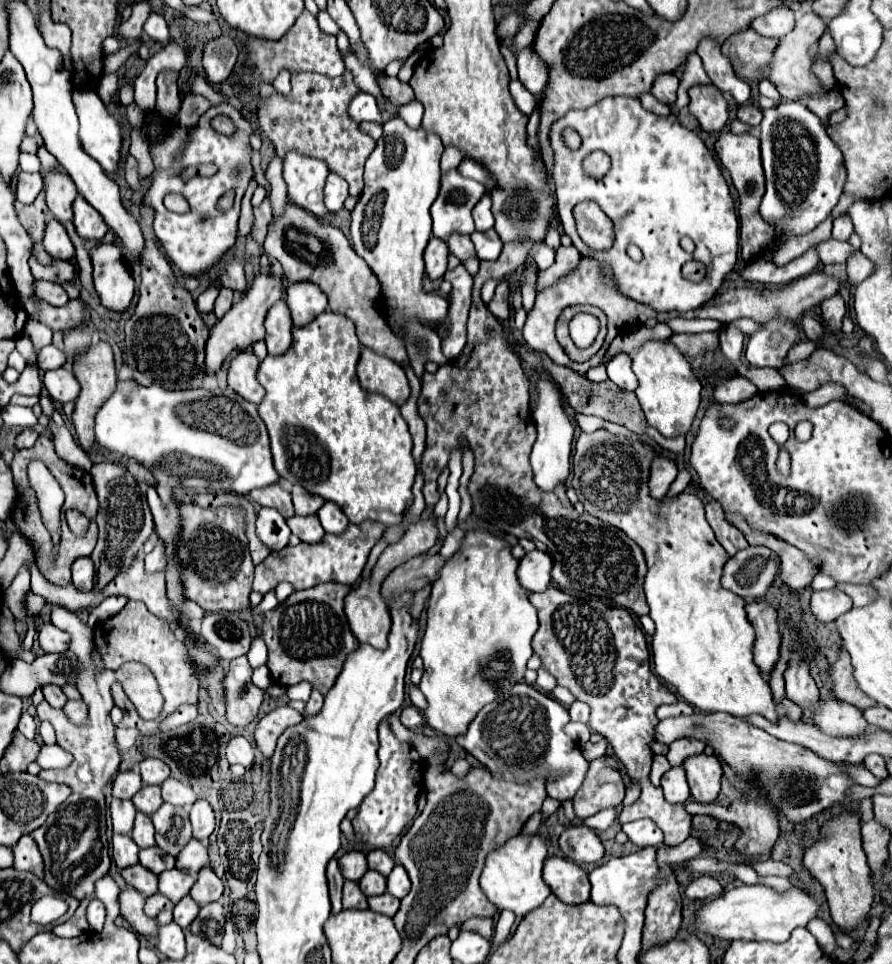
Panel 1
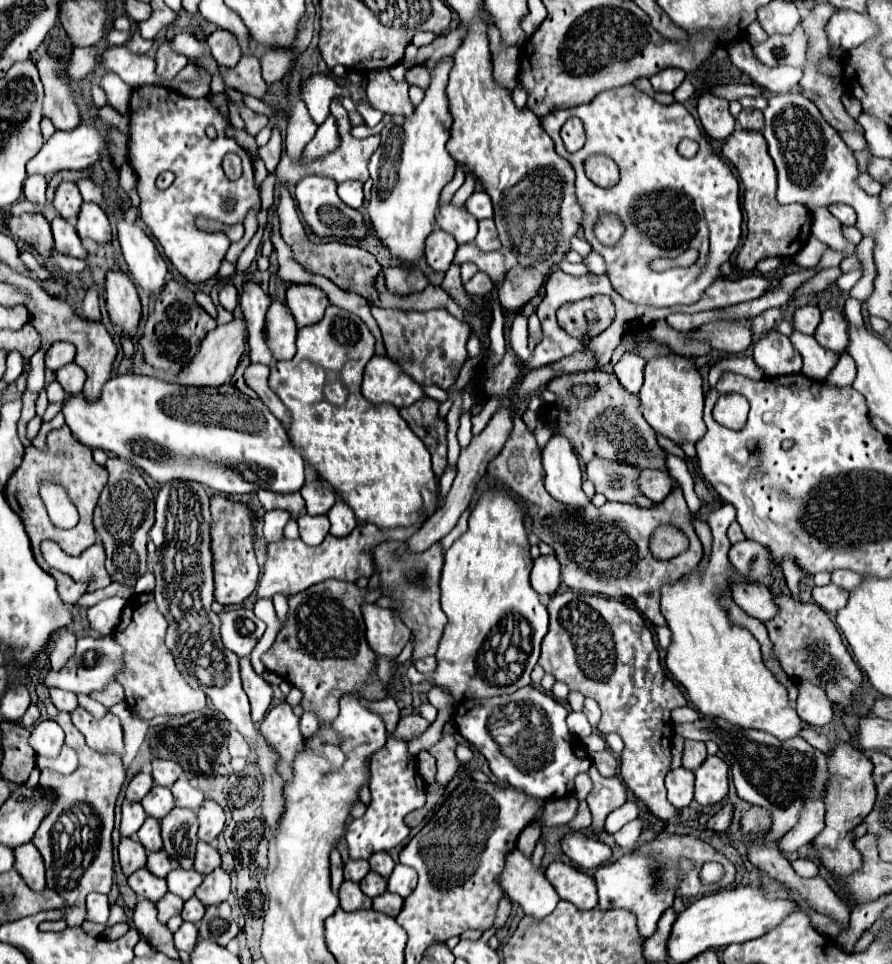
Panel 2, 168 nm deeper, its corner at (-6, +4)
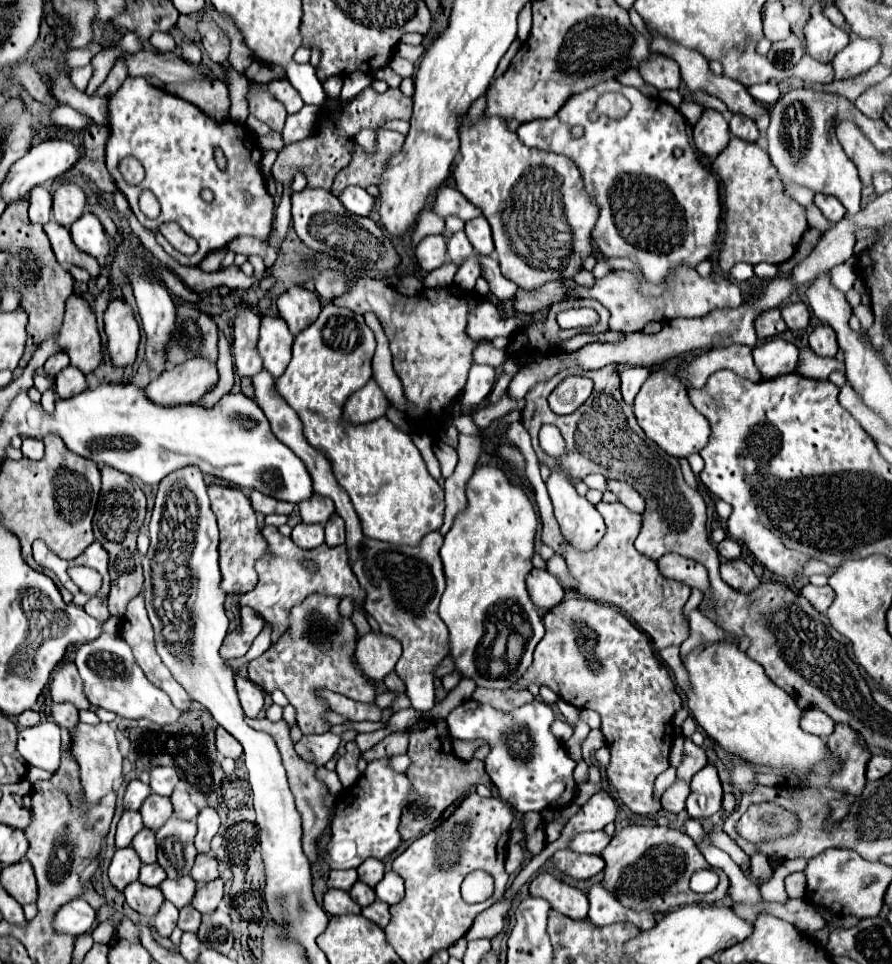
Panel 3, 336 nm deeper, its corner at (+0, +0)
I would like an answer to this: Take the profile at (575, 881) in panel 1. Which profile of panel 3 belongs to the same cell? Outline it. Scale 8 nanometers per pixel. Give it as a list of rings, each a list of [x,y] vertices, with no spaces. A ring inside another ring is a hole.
[[[539,873],[529,885],[529,893],[533,897],[547,899],[555,911],[571,919],[585,919],[589,913],[587,893],[563,883],[551,873]]]

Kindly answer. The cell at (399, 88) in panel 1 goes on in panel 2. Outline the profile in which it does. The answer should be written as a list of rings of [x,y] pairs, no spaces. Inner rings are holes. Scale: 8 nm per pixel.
[[[371,71],[367,73],[367,99],[373,109],[389,115],[413,115],[415,107],[407,95],[407,81],[391,79],[389,71]]]

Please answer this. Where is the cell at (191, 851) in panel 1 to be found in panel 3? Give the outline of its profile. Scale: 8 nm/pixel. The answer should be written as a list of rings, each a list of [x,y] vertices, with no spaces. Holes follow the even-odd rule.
[[[197,855],[195,859],[195,865],[191,869],[191,877],[195,881],[211,881],[217,875],[217,859],[211,857],[211,855]]]

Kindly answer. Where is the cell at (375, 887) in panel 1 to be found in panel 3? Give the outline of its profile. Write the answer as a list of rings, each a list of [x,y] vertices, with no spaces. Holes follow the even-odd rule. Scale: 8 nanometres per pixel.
[[[357,881],[357,883],[351,887],[349,895],[351,895],[351,897],[353,897],[361,907],[367,907],[367,905],[371,905],[371,903],[377,899],[373,887],[369,887],[369,885],[361,883],[361,881]]]

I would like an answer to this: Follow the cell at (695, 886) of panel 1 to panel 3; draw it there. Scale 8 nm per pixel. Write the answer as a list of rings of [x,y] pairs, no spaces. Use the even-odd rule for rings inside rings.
[[[631,825],[621,833],[615,833],[611,843],[603,849],[605,877],[603,885],[613,891],[625,907],[633,911],[651,909],[655,913],[665,913],[669,909],[693,903],[715,903],[723,899],[729,887],[729,878],[721,869],[713,869],[719,875],[719,885],[715,891],[699,895],[689,889],[689,879],[699,869],[711,869],[711,865],[695,851],[691,839],[677,829],[669,827],[643,827]]]

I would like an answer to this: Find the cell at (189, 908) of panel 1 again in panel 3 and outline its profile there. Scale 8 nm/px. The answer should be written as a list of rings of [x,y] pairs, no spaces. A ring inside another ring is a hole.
[[[191,905],[179,909],[179,921],[177,921],[177,927],[181,931],[191,931],[191,933],[197,933],[201,925],[201,913],[197,909],[193,909]]]

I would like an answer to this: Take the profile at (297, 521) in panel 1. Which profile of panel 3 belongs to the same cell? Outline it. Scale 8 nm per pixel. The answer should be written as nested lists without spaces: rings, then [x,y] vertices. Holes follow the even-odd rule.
[[[299,523],[293,527],[291,539],[295,545],[299,545],[301,549],[313,549],[323,545],[323,525],[307,525],[307,523]]]

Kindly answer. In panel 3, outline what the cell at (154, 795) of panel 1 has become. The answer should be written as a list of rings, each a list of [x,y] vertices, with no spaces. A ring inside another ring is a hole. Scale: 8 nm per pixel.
[[[153,793],[153,795],[149,795],[145,799],[145,803],[141,805],[139,813],[143,815],[145,827],[149,827],[151,831],[157,831],[165,823],[165,819],[173,815],[173,807],[171,807],[169,797]]]

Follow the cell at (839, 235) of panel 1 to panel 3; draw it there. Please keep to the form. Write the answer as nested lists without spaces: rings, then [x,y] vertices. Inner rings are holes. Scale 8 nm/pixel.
[[[815,195],[815,205],[821,209],[821,213],[831,221],[831,223],[837,223],[845,217],[847,209],[843,207],[841,201],[837,201],[835,197],[825,197],[825,195]]]

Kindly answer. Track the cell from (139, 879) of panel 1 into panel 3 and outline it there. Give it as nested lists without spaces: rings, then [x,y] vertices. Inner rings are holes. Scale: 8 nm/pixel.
[[[139,881],[129,883],[123,893],[125,893],[125,899],[127,899],[129,907],[135,909],[143,917],[153,917],[159,911],[161,903],[165,901],[159,887],[147,887]]]

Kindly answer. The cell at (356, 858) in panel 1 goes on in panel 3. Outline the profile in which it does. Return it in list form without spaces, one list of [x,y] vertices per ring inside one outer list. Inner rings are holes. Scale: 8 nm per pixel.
[[[345,869],[345,871],[331,871],[327,885],[349,891],[355,881],[357,881],[357,869]]]

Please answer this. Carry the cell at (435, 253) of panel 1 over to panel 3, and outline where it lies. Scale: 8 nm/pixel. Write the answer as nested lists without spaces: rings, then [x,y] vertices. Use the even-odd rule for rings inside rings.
[[[429,235],[417,245],[417,263],[423,271],[433,271],[447,261],[447,243],[443,235]]]

